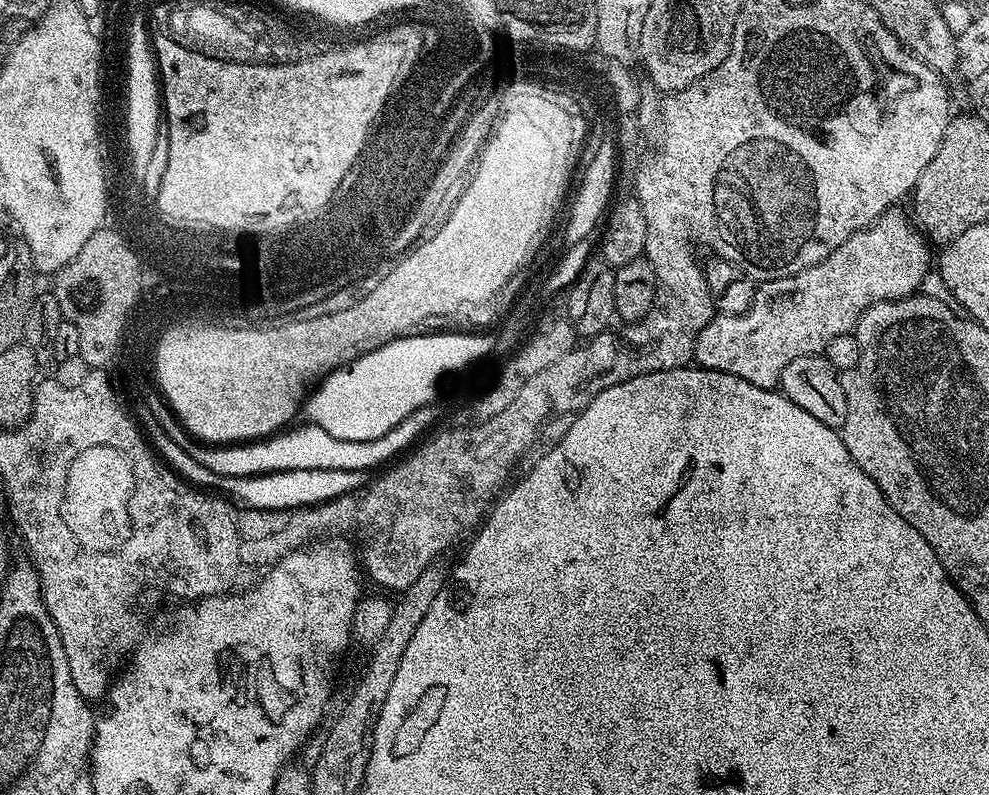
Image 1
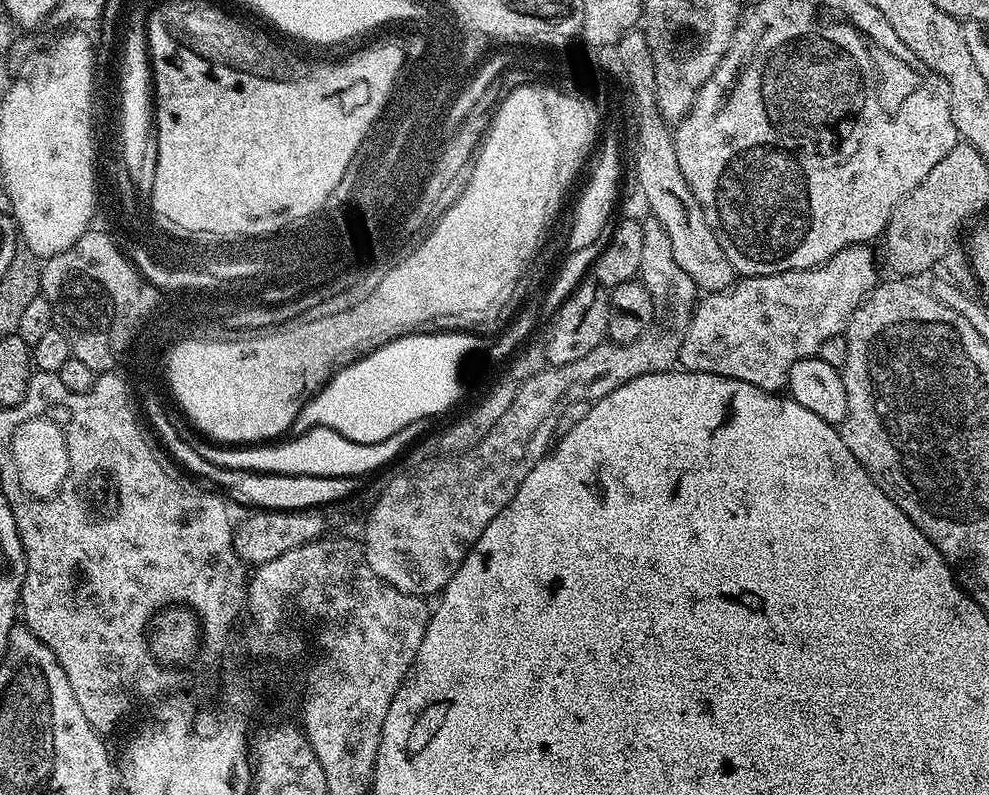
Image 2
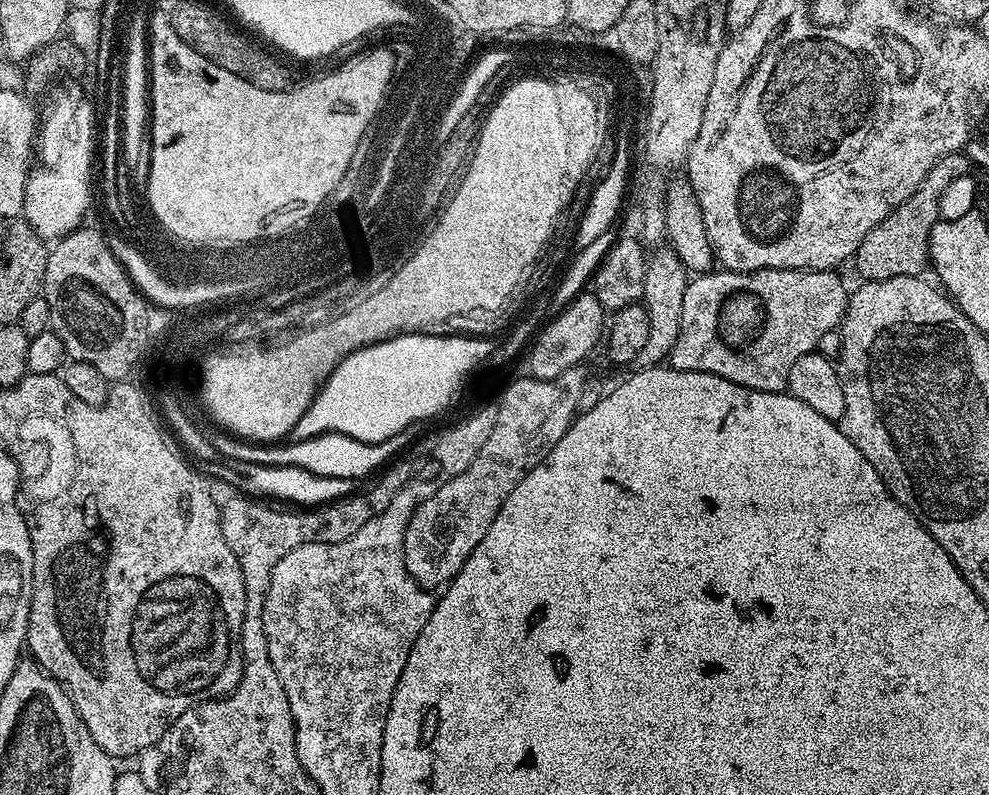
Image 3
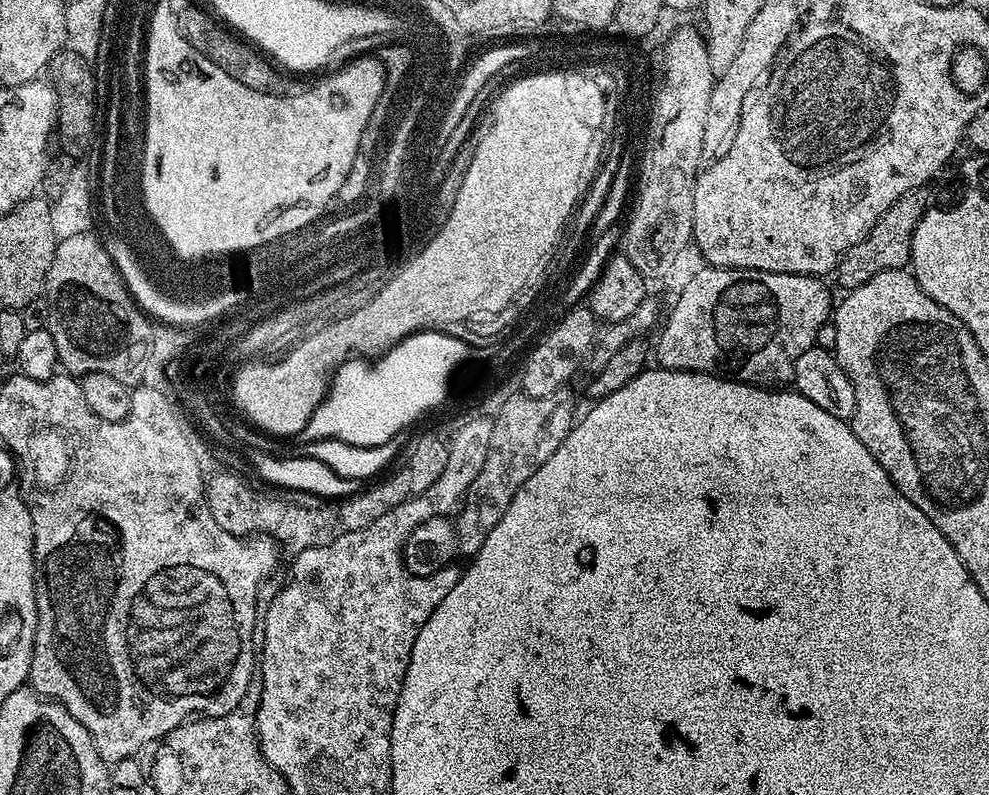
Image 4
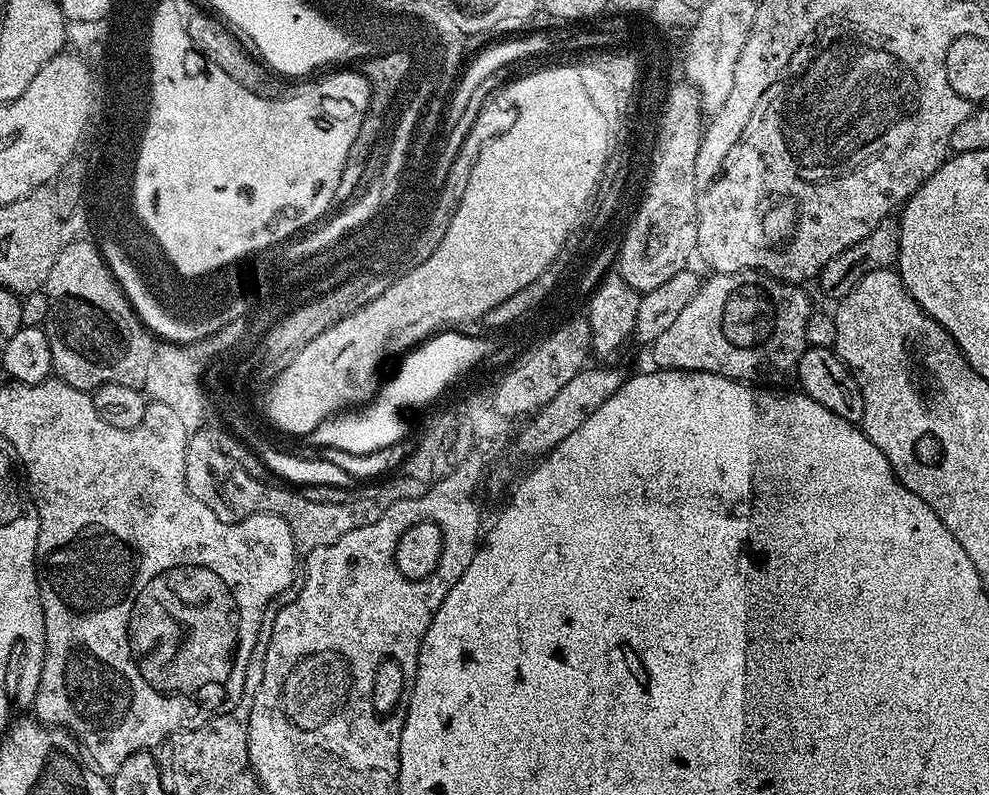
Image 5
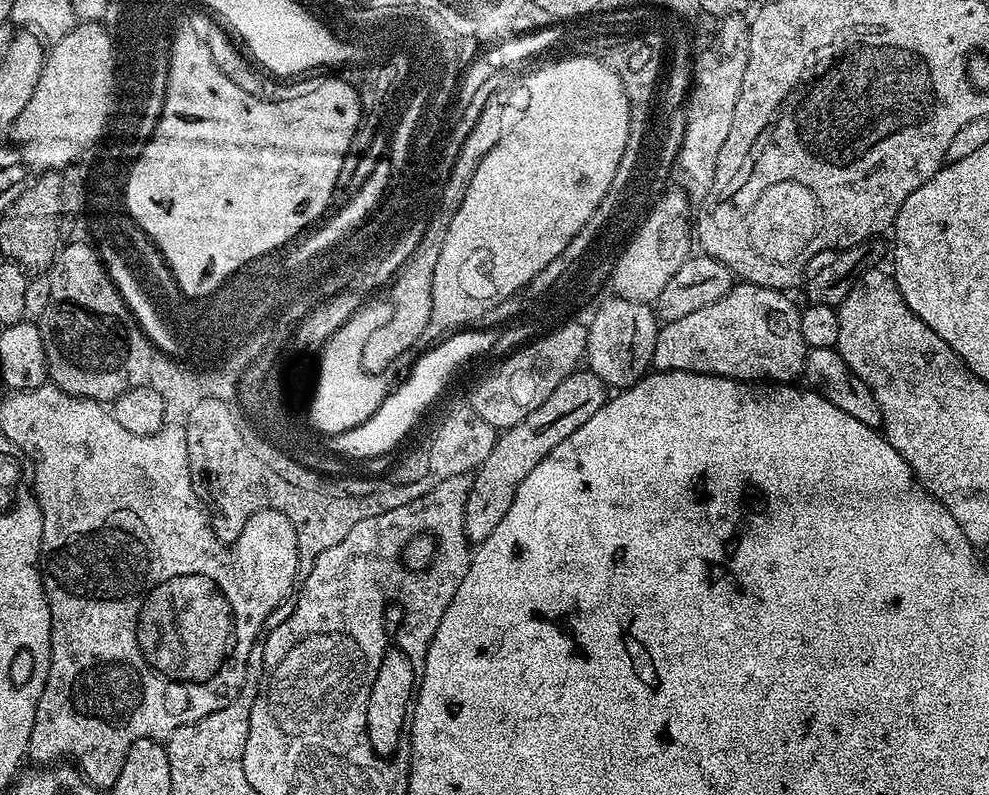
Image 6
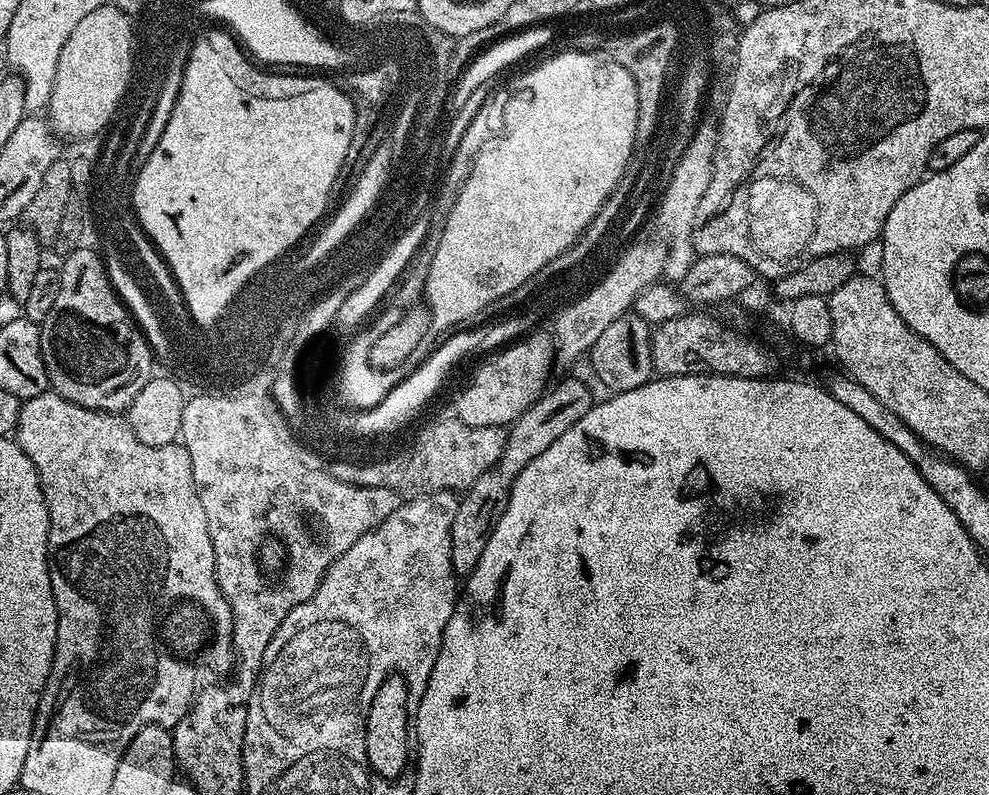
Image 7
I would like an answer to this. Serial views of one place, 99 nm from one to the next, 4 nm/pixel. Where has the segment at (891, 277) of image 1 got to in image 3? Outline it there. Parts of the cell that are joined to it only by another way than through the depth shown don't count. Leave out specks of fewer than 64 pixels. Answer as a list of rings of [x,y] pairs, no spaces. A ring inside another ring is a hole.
[[[763,268],[757,272],[713,270],[689,279],[682,298],[678,338],[667,363],[678,370],[721,376],[759,392],[785,391],[794,362],[815,352],[818,338],[837,331],[844,319],[849,293],[844,292],[836,275],[832,270]]]

